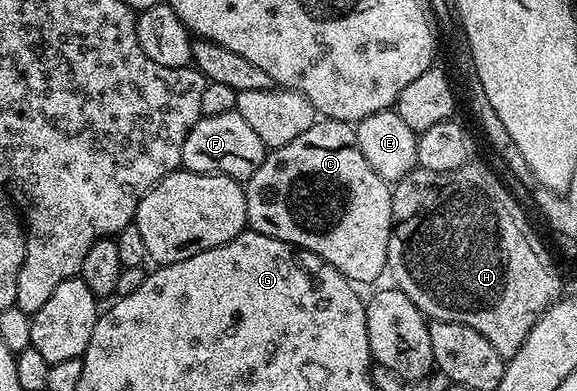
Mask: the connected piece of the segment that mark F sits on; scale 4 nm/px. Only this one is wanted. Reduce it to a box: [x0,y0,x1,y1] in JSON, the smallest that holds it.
[181,110,268,182]

